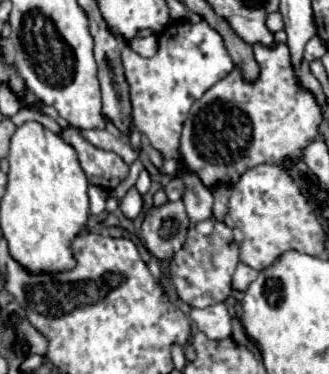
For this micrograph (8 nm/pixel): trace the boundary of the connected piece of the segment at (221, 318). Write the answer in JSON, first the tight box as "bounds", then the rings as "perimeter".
{"bounds":[191,304,231,340],"perimeter":[[[213,304],[207,308],[191,308],[191,318],[201,332],[211,340],[223,340],[231,336],[231,316],[225,304]]]}

